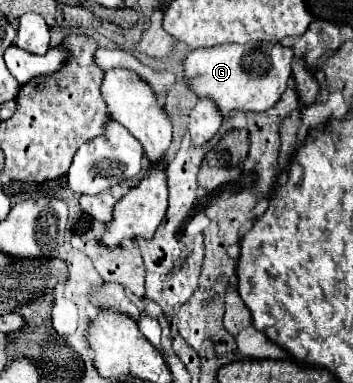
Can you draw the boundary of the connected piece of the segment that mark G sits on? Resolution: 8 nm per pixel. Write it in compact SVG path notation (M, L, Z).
M250 42L250 44L222 44L214 48L196 48L184 60L184 76L188 88L198 98L212 100L220 114L226 118L230 112L264 112L272 108L286 90L286 82L292 76L292 60L294 52L288 46L276 42Z

